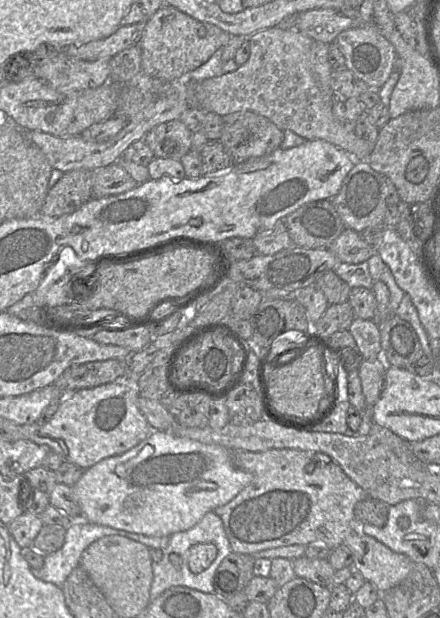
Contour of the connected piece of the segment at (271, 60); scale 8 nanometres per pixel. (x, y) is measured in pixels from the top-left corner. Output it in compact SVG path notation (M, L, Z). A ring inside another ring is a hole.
M271 27L257 31L250 37L250 56L235 71L224 73L200 82L206 88L204 111L214 112L221 116L241 111L251 111L266 117L282 131L290 130L305 140L321 139L349 154L355 155L360 161L367 161L376 143L358 138L354 129L347 129L336 119L332 112L331 96L324 94L317 85L311 66L311 46L316 41L302 34L298 29L283 30Z

